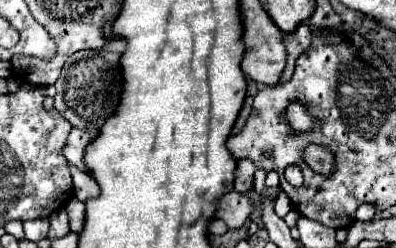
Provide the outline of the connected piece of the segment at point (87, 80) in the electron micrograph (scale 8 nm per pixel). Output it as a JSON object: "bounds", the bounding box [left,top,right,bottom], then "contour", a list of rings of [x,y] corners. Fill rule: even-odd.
{"bounds":[54,50,122,130],"contour":[[[78,50],[72,54],[64,68],[62,76],[56,82],[56,96],[54,108],[74,126],[80,130],[100,130],[108,118],[114,116],[120,96],[122,96],[122,66],[120,66],[120,52],[106,52],[106,50]]]}

